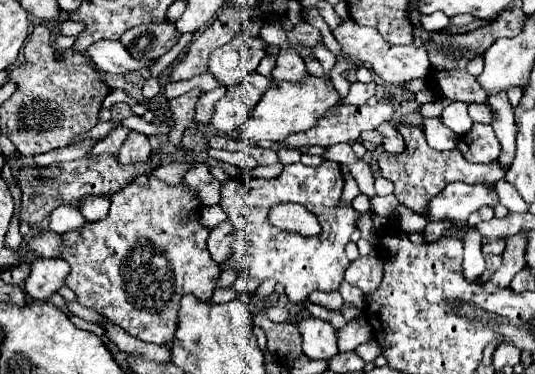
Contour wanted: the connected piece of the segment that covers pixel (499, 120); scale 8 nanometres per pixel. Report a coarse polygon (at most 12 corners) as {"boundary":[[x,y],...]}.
{"boundary":[[493,96],[493,130],[501,144],[499,164],[515,156],[515,120],[507,96]]}

